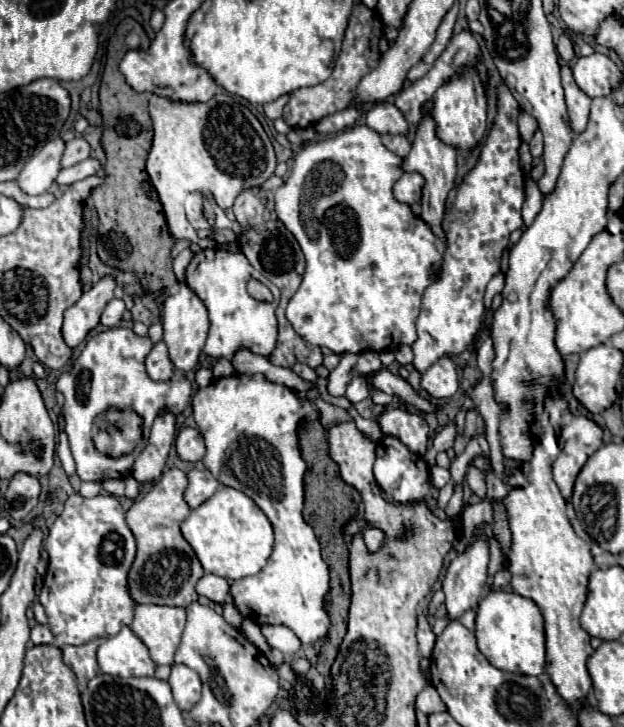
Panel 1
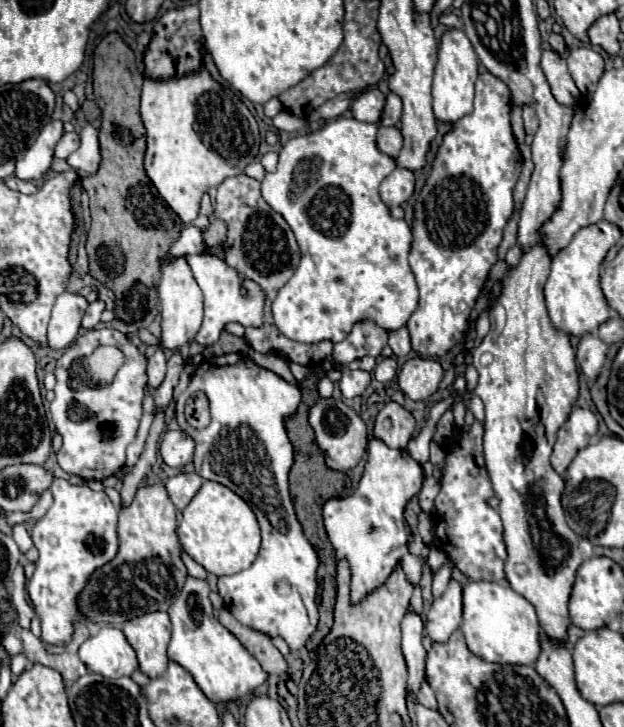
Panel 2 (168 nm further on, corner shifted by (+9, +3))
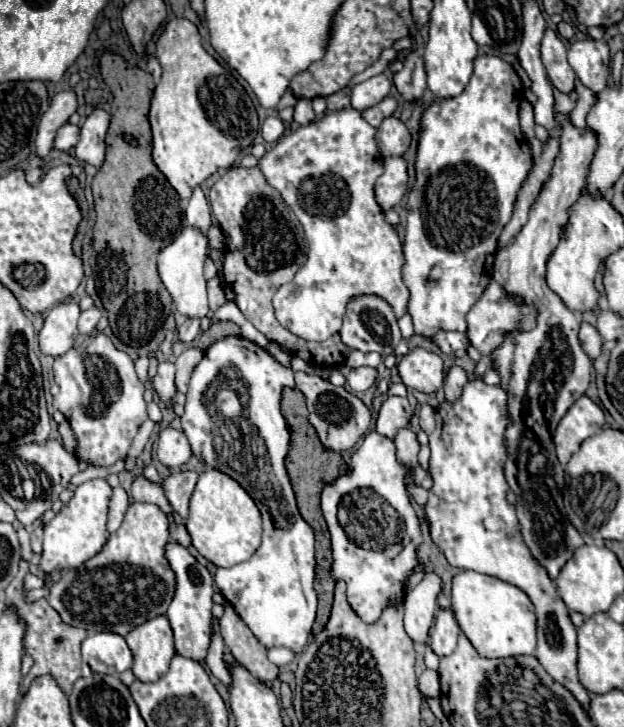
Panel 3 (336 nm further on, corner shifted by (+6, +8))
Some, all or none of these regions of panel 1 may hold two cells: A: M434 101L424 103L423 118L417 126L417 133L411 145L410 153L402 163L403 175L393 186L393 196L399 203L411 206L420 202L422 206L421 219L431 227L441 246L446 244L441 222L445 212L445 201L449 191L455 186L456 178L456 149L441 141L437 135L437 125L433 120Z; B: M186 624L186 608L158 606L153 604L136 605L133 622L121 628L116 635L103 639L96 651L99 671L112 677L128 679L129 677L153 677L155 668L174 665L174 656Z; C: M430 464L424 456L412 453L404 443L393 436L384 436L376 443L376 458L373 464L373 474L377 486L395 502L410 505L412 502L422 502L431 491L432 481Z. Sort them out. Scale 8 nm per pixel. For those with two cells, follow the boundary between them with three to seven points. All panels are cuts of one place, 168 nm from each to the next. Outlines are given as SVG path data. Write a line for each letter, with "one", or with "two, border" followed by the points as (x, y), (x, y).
A: two, border (404, 172), (415, 171), (424, 180), (420, 202)
B: two, border (130, 626), (130, 630), (145, 646), (150, 658), (158, 665)
C: one

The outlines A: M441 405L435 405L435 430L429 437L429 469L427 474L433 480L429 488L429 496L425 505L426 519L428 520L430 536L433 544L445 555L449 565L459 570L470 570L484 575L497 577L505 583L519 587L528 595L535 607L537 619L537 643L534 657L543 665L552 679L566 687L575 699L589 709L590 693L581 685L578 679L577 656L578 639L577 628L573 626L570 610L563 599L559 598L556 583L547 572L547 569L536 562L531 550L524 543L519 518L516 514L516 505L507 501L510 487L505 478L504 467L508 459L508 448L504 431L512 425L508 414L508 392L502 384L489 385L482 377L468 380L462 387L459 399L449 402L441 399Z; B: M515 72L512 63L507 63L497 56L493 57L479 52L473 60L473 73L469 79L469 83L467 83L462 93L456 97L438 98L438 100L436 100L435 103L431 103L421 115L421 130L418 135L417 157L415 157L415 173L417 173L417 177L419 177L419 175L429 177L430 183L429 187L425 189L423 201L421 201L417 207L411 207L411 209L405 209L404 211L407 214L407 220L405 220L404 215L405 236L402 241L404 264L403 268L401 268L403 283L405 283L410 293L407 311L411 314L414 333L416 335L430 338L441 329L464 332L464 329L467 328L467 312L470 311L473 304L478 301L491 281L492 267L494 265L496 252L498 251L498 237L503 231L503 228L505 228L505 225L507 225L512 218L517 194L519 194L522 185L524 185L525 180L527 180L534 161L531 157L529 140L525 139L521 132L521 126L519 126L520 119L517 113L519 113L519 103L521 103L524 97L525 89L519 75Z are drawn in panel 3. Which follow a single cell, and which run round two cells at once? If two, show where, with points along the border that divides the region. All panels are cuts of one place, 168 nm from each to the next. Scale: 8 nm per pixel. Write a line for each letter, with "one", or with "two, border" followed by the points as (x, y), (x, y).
A: one
B: one

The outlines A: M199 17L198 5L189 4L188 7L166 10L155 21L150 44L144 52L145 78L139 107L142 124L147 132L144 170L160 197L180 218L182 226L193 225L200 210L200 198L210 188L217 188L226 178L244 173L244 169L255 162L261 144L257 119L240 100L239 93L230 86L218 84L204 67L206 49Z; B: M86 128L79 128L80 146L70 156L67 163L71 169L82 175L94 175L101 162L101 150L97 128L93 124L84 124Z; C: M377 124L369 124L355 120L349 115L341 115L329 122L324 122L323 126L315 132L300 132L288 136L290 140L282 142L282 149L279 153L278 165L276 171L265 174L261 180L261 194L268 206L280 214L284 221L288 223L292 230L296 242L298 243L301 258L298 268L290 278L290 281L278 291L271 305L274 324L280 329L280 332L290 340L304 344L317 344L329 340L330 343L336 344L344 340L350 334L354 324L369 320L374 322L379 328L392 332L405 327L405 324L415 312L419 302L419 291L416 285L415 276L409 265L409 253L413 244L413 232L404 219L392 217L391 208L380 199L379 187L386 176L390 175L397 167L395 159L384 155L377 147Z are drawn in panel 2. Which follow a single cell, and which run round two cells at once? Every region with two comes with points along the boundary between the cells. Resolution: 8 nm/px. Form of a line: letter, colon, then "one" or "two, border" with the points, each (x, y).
A: two, border (203, 67), (180, 77), (170, 77), (168, 79), (144, 78)
B: one
C: one

